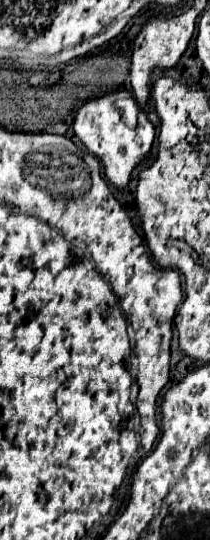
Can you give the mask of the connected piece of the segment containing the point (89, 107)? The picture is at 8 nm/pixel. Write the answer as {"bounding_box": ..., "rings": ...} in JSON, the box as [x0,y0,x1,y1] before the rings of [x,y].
{"bounding_box":[74,90,156,190],"rings":[[[118,90],[118,92],[104,94],[96,100],[88,100],[76,114],[74,132],[84,142],[88,152],[94,154],[104,164],[104,174],[108,182],[112,182],[114,188],[124,190],[128,188],[130,174],[134,172],[134,168],[142,164],[144,160],[148,160],[156,132],[154,132],[152,122],[148,120],[148,116],[144,116],[142,110],[138,114],[138,126],[134,130],[126,128],[126,124],[122,122],[122,112],[116,106],[116,100],[120,98],[132,98],[132,94],[128,90]]]}

